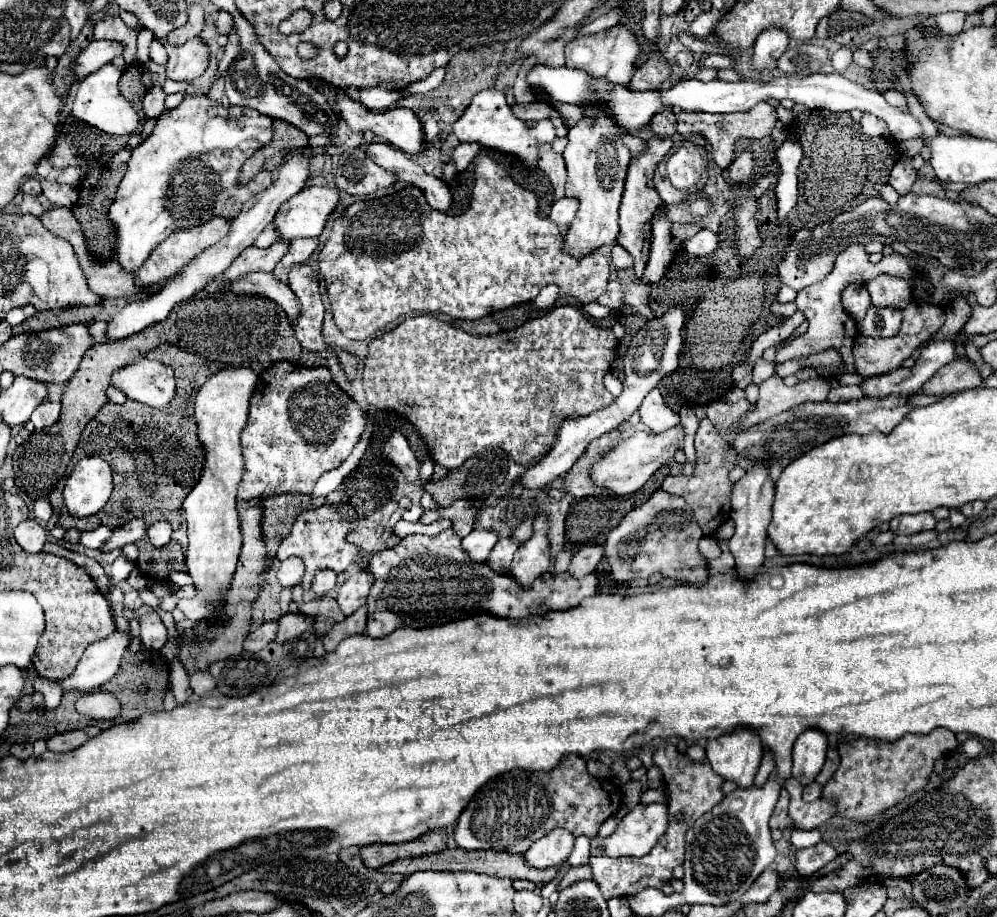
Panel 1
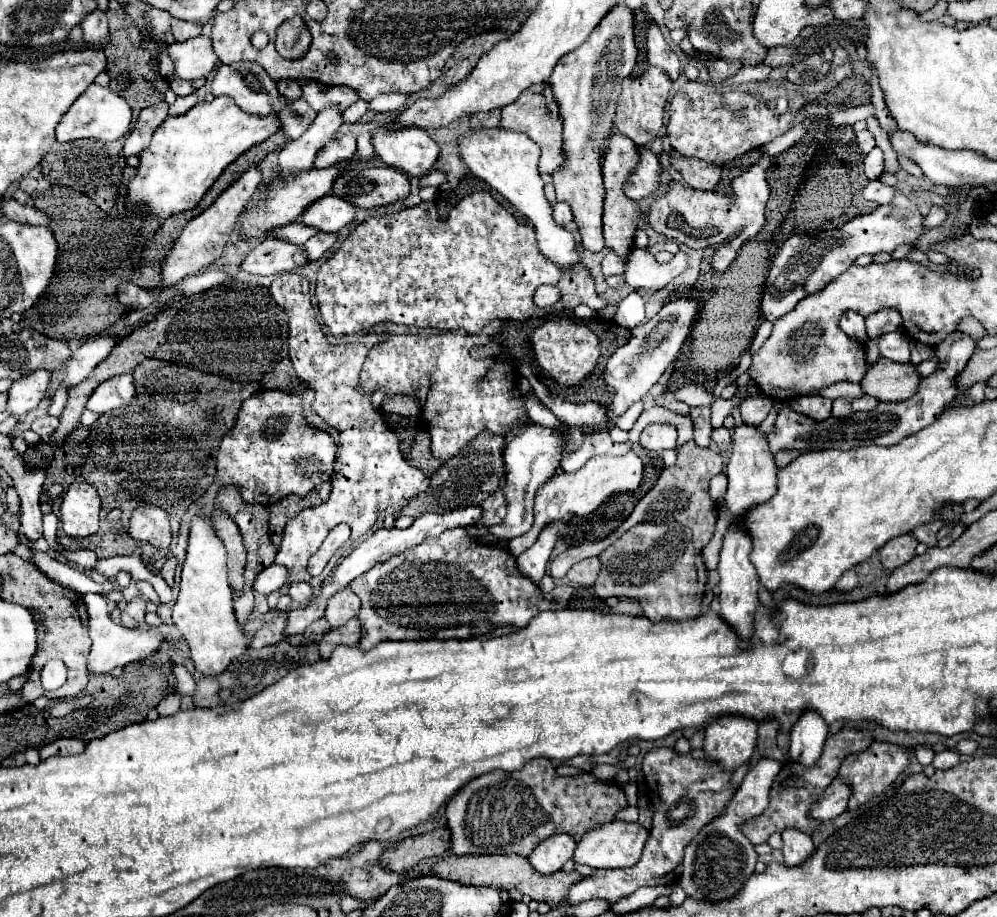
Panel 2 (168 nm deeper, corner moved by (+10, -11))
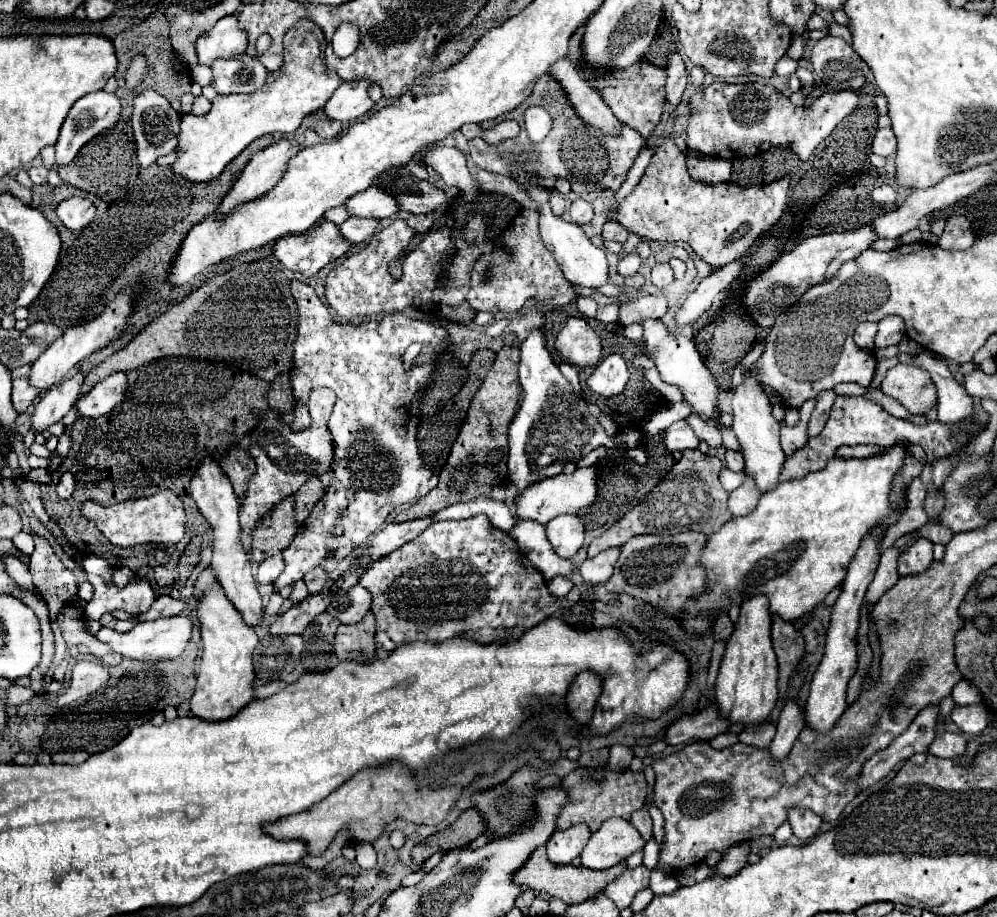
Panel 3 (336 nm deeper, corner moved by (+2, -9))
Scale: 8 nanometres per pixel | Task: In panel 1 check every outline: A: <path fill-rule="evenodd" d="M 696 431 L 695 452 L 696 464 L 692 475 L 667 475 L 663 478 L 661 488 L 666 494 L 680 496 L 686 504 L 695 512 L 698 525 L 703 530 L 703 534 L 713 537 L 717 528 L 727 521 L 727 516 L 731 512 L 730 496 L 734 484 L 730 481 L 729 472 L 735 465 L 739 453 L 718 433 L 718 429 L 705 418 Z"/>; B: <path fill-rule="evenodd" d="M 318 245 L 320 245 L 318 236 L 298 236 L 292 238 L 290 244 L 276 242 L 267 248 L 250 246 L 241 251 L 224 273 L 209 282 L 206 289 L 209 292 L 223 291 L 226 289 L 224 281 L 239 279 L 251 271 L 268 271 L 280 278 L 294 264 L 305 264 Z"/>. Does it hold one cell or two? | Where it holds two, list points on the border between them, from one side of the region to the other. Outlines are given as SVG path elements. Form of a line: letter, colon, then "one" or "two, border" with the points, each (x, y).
A: one
B: two, border (290, 244), (281, 258), (272, 271)

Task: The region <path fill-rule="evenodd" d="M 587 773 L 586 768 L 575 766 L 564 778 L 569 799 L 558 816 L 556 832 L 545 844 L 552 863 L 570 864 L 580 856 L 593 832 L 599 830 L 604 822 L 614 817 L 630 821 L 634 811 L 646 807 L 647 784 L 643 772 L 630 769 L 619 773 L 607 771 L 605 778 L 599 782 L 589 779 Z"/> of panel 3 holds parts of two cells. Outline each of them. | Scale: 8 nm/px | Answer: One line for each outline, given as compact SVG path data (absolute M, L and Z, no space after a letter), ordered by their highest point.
M575 766L564 778L569 799L558 816L557 829L571 828L581 823L587 824L593 833L599 830L608 819L618 817L630 821L634 811L646 807L647 784L643 772L633 772L630 769L619 773L607 771L605 778L599 782L589 779L587 773L586 768Z
M576 824L571 828L556 829L552 837L545 844L548 859L556 864L570 864L574 858L579 857L586 843L592 836L587 824Z

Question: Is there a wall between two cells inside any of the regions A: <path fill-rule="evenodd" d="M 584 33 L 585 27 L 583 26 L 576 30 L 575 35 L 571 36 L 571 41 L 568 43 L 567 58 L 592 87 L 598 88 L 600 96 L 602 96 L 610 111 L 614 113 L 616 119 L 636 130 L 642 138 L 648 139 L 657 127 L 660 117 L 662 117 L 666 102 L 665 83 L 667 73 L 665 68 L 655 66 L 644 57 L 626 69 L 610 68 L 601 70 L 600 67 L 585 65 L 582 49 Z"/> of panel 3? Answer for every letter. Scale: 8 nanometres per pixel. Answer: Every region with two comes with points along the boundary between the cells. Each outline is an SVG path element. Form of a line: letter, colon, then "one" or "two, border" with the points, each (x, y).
A: one

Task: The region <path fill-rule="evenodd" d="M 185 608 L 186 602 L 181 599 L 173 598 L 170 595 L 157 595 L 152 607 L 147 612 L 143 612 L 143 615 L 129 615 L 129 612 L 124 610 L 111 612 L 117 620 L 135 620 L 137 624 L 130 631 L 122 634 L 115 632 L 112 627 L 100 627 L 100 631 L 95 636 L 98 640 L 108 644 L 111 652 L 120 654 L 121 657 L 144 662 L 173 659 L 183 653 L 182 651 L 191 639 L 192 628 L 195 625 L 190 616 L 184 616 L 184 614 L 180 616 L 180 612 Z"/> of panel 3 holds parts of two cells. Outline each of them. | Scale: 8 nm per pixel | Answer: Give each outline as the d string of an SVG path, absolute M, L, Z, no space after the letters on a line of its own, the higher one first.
M157 595L156 601L152 603L152 607L147 612L143 612L143 615L129 615L129 612L124 610L114 610L111 613L117 620L135 620L138 623L177 616L185 608L186 602L181 599L173 598L170 595Z
M182 614L181 616L138 622L134 625L134 628L123 634L115 632L112 627L100 627L100 631L95 636L97 636L98 640L108 644L111 652L120 654L121 657L144 662L158 662L158 660L176 658L183 653L182 651L191 639L190 636L192 636L194 625L190 616Z

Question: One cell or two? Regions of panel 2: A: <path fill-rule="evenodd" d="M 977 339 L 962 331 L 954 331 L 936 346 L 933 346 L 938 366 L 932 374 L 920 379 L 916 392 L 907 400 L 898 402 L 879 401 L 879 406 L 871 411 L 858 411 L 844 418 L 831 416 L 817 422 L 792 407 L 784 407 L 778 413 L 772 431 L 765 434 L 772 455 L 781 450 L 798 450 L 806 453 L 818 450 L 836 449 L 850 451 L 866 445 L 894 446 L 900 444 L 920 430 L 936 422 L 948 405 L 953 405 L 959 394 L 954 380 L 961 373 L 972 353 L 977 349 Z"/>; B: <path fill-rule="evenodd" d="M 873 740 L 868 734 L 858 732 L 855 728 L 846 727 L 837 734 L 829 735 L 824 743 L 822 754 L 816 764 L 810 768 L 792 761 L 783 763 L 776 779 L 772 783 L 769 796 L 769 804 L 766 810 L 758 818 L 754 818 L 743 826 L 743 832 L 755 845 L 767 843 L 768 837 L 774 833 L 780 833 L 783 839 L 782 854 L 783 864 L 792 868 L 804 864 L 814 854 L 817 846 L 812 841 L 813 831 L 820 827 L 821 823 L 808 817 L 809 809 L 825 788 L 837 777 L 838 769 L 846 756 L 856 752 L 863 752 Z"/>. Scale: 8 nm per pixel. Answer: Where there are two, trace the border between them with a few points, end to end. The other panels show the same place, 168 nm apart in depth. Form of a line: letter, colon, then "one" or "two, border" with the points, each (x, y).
A: one
B: two, border (781, 835), (788, 827), (799, 829), (810, 835)

